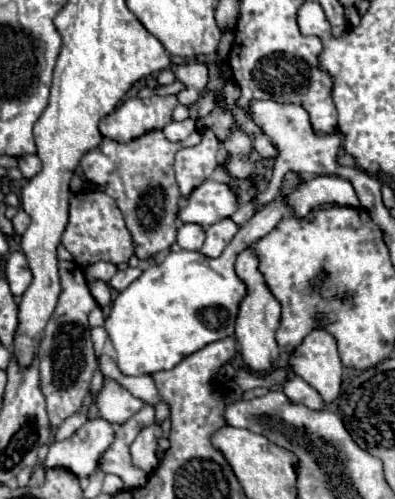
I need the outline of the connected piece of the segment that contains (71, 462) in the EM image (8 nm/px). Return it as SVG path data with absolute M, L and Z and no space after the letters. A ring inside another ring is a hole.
M102 418L86 422L74 436L52 442L46 458L48 468L66 468L78 478L86 478L98 466L100 456L114 442L114 426Z

